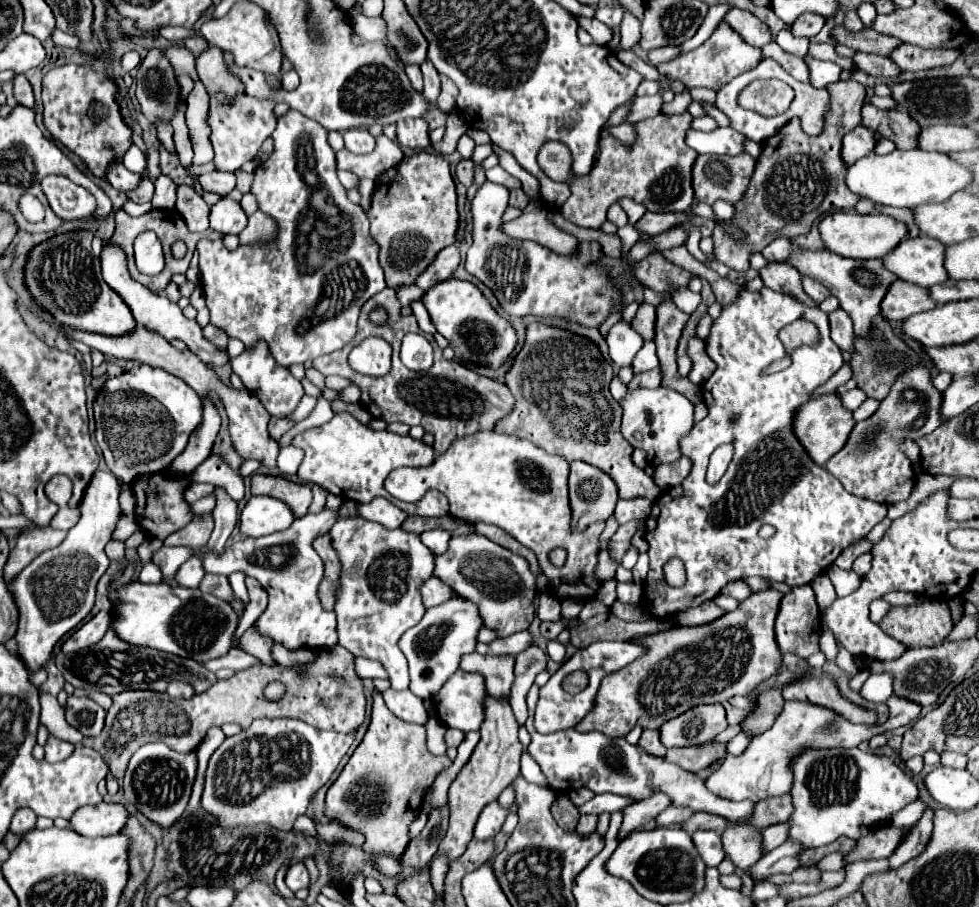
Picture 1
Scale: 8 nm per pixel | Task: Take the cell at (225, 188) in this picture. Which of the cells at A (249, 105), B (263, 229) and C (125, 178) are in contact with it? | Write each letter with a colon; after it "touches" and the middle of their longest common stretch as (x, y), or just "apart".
A: touches (223, 171)
B: apart
C: apart

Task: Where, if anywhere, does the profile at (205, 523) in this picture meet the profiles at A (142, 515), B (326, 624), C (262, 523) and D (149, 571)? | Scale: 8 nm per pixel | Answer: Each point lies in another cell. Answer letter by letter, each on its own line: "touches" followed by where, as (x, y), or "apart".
A: touches (180, 528)
B: touches (185, 545)
C: apart
D: apart

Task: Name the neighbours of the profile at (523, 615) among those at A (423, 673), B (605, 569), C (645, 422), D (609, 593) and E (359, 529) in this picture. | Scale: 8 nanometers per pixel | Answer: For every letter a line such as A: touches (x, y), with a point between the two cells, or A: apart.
A: touches (474, 604)
B: apart
C: apart
D: apart
E: touches (433, 566)

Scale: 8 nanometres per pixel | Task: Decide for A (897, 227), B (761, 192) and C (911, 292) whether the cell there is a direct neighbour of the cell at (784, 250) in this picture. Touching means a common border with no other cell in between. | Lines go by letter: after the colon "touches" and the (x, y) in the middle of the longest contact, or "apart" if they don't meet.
A: touches (850, 257)
B: touches (776, 239)
C: touches (885, 294)

